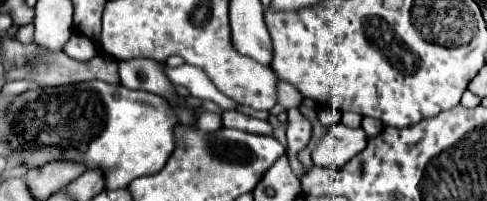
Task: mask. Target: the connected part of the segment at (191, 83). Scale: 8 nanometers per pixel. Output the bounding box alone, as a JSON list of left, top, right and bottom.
[167,64,235,110]

